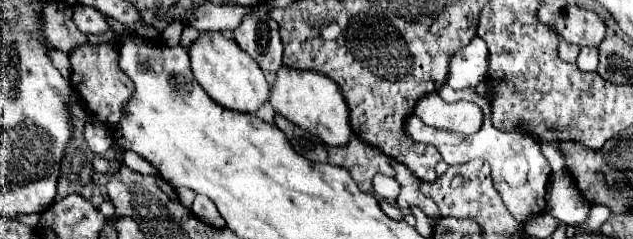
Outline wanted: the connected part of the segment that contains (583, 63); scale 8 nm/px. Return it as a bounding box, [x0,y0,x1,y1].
[577,47,599,71]

